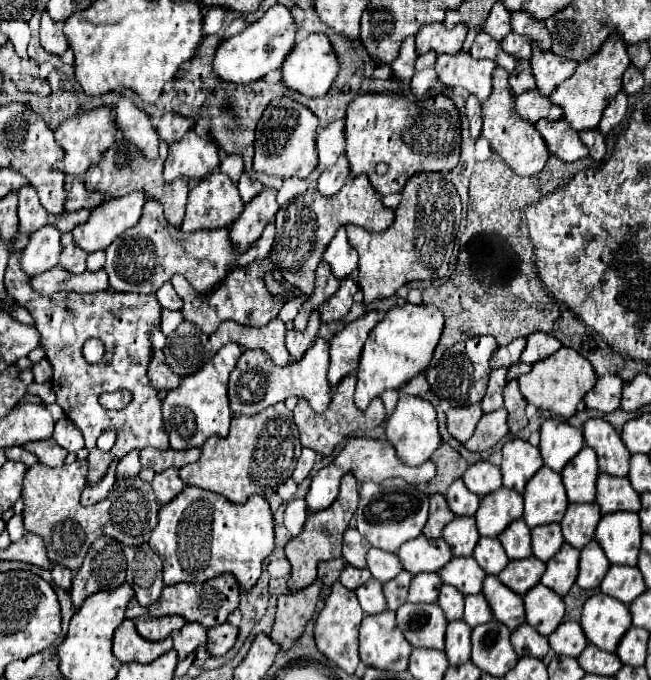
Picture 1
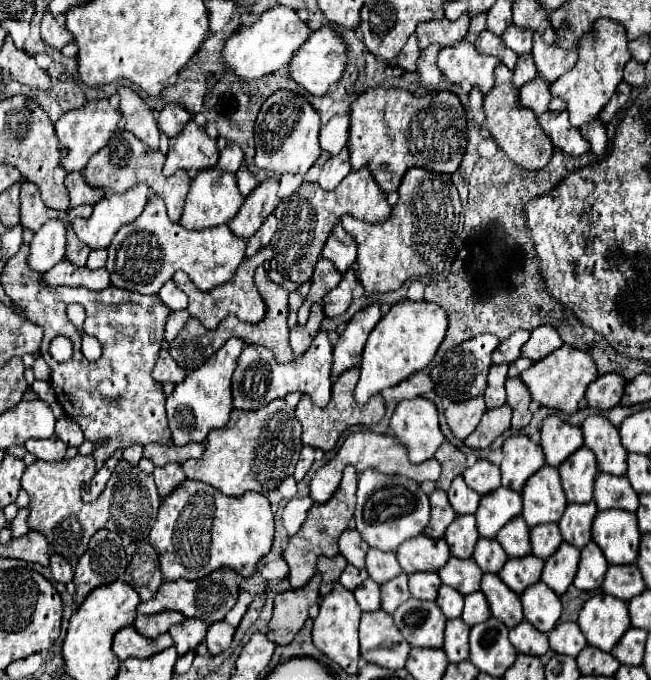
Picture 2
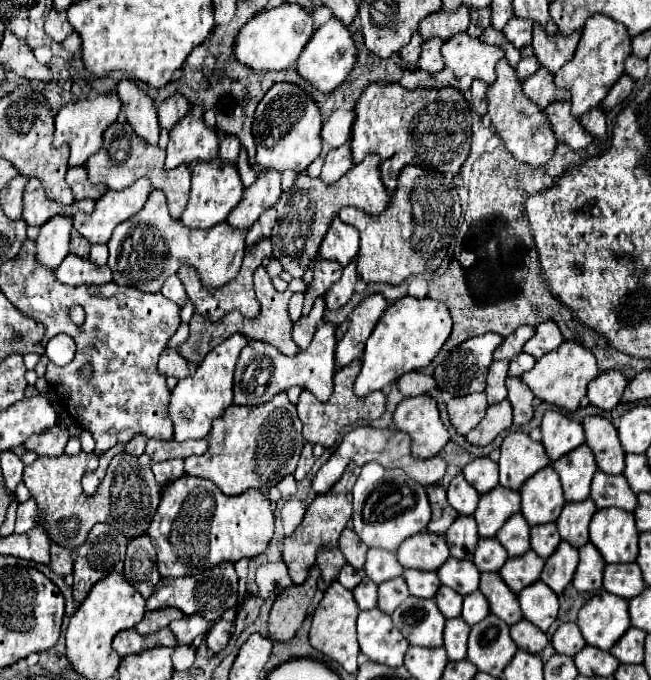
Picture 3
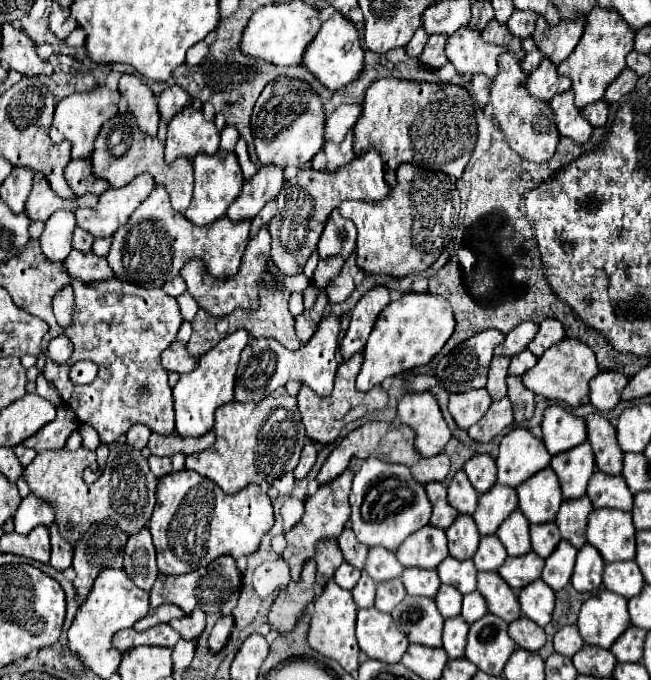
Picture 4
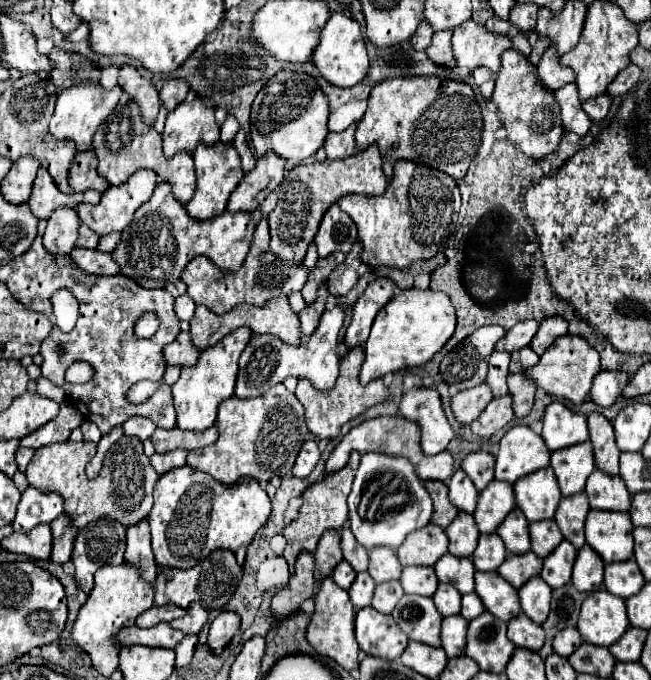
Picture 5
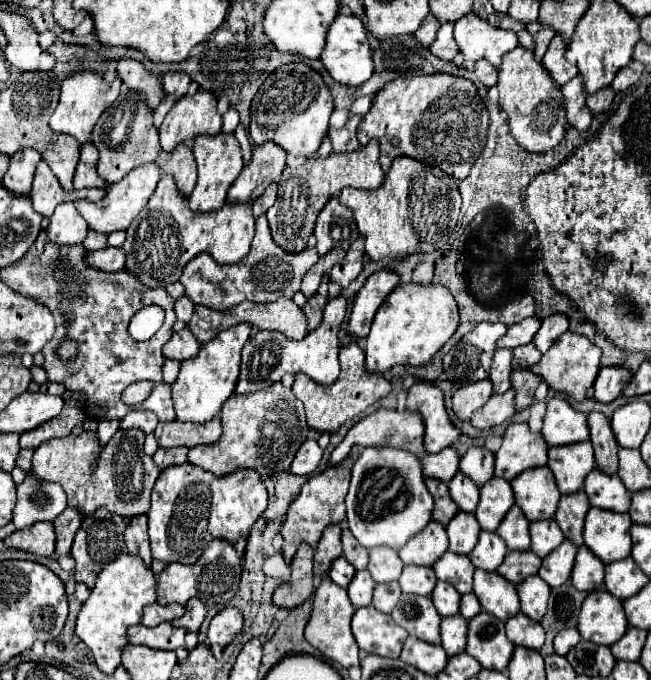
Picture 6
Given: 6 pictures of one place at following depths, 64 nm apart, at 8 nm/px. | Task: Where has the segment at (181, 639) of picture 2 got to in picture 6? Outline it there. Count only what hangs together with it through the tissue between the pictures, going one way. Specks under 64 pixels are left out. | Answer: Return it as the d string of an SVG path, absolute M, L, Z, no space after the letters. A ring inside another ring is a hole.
M192 598L192 600L188 600L188 604L186 604L184 616L178 618L178 620L174 620L172 624L174 624L174 626L180 626L180 628L186 628L188 632L198 632L200 624L204 622L204 618L206 618L206 608L204 608L204 604L202 604L200 600Z

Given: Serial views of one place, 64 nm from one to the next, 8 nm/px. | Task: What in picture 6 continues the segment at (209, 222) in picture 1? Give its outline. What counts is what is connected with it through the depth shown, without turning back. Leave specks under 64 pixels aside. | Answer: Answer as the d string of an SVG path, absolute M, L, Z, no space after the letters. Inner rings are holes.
M220 132L216 136L196 136L194 144L192 144L192 150L194 150L194 156L196 156L198 177L196 188L188 196L188 204L196 212L214 212L214 210L224 206L226 192L228 192L230 184L236 180L236 176L240 174L242 166L244 166L240 144L234 138L234 134Z

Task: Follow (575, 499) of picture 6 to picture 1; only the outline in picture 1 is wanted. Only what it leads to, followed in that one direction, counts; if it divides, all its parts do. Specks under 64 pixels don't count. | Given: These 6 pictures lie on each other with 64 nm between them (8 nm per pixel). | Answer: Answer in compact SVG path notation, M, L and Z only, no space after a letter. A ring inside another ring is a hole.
M596 502L570 504L560 522L564 540L574 548L584 548L594 538L598 520L600 520L600 508Z

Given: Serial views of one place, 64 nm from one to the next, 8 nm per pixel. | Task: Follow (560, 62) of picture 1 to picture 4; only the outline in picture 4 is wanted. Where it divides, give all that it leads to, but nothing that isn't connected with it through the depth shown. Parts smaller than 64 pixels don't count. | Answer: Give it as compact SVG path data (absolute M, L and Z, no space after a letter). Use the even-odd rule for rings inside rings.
M578 14L574 18L564 18L552 26L544 16L538 16L532 38L544 56L548 56L554 64L560 64L560 60L564 60L576 48L584 30L584 22L584 16Z

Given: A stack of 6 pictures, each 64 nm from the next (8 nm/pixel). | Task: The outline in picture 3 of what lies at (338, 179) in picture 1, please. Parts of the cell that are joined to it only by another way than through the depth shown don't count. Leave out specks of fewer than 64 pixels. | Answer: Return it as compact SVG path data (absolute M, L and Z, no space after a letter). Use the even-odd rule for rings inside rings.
M348 140L348 142L342 144L340 148L334 148L334 150L328 152L320 178L322 178L326 184L332 184L332 182L336 182L344 172L348 172L348 168L352 168L352 164L354 164L354 162L352 162L352 150L350 150L350 140Z

